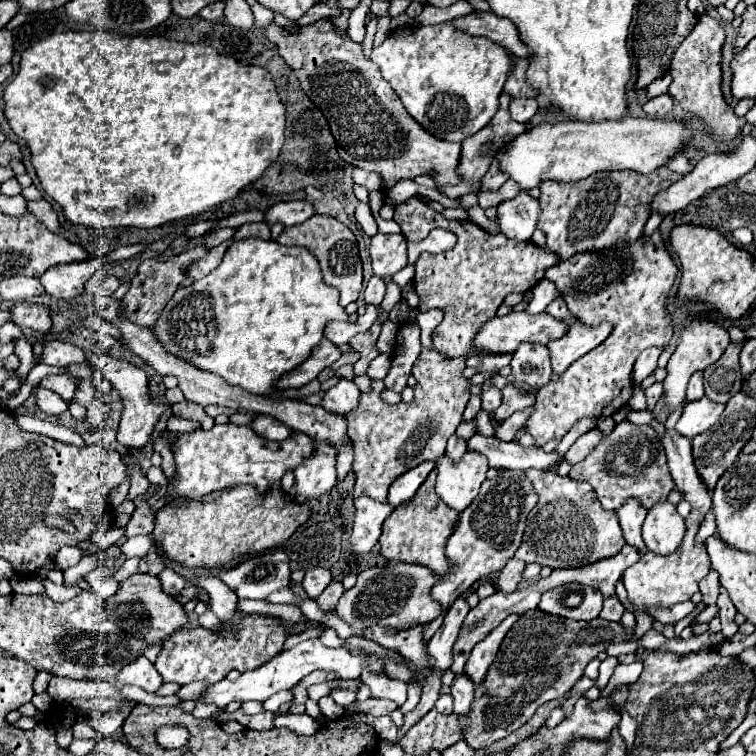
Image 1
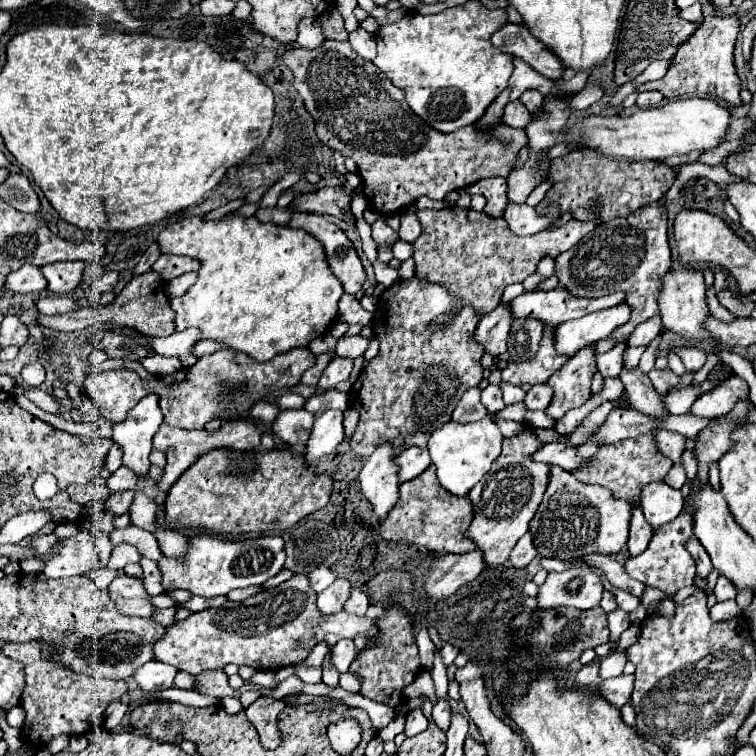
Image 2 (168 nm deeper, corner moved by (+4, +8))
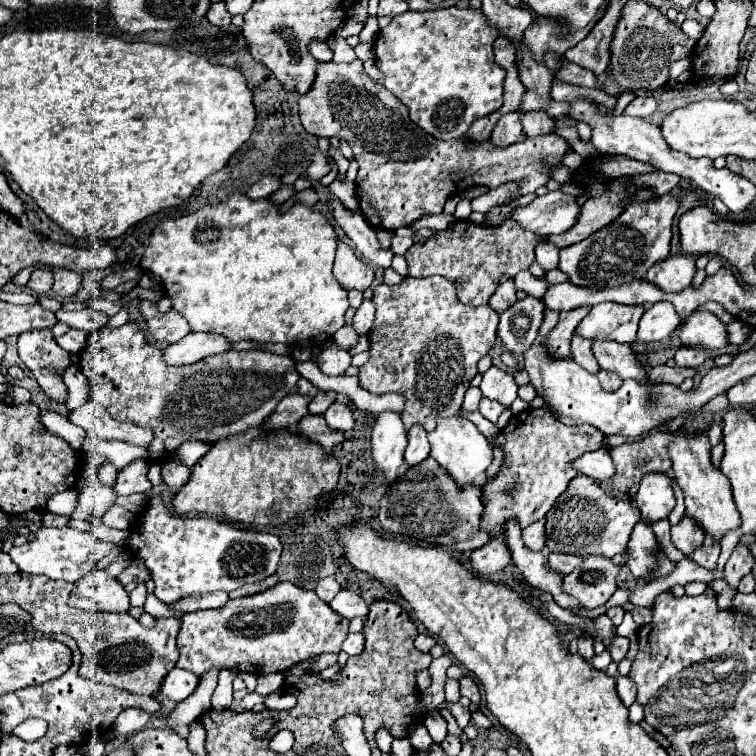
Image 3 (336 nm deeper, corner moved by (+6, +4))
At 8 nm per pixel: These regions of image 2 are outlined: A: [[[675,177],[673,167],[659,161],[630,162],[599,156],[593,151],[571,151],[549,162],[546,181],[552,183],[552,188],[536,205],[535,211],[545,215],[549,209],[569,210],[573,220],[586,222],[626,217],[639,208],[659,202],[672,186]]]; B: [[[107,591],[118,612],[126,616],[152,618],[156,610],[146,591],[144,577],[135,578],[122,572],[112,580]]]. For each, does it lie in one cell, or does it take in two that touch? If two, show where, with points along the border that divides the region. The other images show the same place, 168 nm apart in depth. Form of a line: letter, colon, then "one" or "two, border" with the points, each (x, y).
A: one
B: one

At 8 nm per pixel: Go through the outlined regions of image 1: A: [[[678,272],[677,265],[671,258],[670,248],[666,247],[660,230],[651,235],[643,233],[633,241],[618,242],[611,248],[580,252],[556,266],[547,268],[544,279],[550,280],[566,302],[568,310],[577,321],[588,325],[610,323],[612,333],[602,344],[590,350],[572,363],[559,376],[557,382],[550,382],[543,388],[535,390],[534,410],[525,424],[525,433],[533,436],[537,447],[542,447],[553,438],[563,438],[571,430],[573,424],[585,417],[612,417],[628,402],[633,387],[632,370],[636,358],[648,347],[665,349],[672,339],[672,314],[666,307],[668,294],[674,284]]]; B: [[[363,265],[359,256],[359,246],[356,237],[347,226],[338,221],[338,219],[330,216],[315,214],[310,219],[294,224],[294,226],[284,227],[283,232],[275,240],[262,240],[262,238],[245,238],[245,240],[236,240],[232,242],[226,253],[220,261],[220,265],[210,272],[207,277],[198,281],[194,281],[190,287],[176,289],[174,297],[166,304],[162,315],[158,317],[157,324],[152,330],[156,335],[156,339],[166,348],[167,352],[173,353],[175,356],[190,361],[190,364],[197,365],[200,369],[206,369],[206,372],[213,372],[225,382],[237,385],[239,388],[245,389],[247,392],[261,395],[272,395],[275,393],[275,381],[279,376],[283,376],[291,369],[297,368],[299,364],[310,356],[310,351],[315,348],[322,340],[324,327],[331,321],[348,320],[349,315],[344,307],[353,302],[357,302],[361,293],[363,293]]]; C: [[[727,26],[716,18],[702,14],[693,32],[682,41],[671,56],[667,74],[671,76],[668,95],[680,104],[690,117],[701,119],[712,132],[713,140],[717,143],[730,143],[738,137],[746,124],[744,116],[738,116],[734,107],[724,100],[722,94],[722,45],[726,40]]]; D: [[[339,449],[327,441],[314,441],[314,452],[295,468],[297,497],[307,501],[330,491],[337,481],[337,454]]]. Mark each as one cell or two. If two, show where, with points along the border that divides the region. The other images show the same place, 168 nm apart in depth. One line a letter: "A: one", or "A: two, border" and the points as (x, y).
A: one
B: two, border (276, 241), (303, 245), (317, 259), (322, 278), (338, 291), (338, 302), (343, 307)
C: one
D: one

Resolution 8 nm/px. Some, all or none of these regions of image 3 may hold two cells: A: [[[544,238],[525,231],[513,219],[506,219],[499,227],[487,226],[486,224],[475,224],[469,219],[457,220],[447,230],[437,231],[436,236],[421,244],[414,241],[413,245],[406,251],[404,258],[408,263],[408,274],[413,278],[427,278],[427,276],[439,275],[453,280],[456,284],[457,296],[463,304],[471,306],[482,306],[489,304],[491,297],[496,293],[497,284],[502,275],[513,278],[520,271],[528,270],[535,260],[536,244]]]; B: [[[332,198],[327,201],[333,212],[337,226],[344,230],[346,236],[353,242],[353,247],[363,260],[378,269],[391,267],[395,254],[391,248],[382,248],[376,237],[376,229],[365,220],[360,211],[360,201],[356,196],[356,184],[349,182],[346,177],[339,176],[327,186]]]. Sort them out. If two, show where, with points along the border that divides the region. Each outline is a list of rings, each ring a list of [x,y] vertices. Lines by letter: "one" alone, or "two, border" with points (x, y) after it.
A: one
B: two, border (332, 198), (337, 198), (353, 211), (359, 211)

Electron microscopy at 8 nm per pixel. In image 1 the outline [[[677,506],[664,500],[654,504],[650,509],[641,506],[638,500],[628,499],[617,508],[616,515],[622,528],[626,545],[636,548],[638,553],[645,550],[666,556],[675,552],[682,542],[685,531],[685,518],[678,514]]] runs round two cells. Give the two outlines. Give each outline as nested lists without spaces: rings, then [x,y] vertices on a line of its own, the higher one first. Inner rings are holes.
[[[628,499],[623,503],[623,506],[618,507],[615,511],[626,545],[636,548],[638,553],[645,552],[646,543],[642,536],[642,525],[648,509],[643,508],[638,500]]]
[[[664,500],[648,509],[642,525],[646,550],[666,556],[675,552],[682,542],[685,518],[678,514],[677,506]]]

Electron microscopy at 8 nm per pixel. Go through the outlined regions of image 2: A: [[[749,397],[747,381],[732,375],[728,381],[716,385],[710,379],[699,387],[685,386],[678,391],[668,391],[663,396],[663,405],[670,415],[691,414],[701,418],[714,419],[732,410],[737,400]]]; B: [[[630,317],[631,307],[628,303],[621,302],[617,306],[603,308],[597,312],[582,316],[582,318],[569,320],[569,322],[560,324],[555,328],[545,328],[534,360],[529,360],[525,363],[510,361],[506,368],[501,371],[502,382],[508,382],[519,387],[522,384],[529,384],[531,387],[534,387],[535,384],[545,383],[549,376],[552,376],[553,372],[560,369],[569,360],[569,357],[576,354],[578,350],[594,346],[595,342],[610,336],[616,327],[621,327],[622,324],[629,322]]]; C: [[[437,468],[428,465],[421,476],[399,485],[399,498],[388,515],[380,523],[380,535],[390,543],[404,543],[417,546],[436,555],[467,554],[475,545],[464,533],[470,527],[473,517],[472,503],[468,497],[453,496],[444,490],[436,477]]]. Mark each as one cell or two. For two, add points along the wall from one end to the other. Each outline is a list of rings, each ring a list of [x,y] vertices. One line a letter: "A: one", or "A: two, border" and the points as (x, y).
A: two, border (717, 386), (711, 390), (704, 391), (689, 406), (688, 412)
B: two, border (555, 328), (552, 339), (553, 348), (559, 354), (568, 357)
C: one

